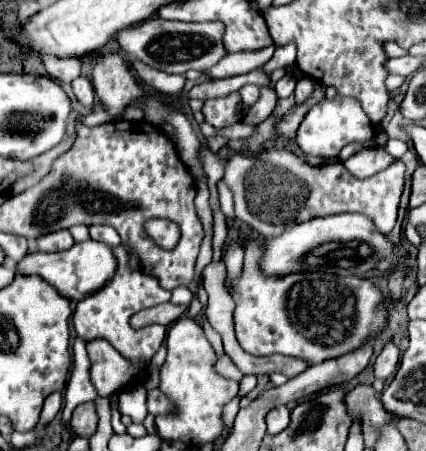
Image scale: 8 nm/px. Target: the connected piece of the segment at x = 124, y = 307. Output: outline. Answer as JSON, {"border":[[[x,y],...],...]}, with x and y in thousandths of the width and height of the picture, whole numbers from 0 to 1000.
{"border":[[[289,543],[270,548],[265,565],[275,579],[265,619],[251,632],[242,632],[228,650],[214,650],[190,672],[181,672],[181,685],[167,703],[167,712],[171,712],[181,743],[195,747],[200,756],[214,756],[223,747],[251,752],[284,783],[289,796],[298,796],[312,809],[326,809],[331,800],[350,800],[369,783],[369,774],[383,765],[392,729],[383,721],[345,721],[336,729],[312,729],[303,707],[340,681],[359,681],[383,667],[397,667],[401,650],[373,632],[369,614],[336,605],[331,596],[308,596],[303,565],[293,561]]]}

